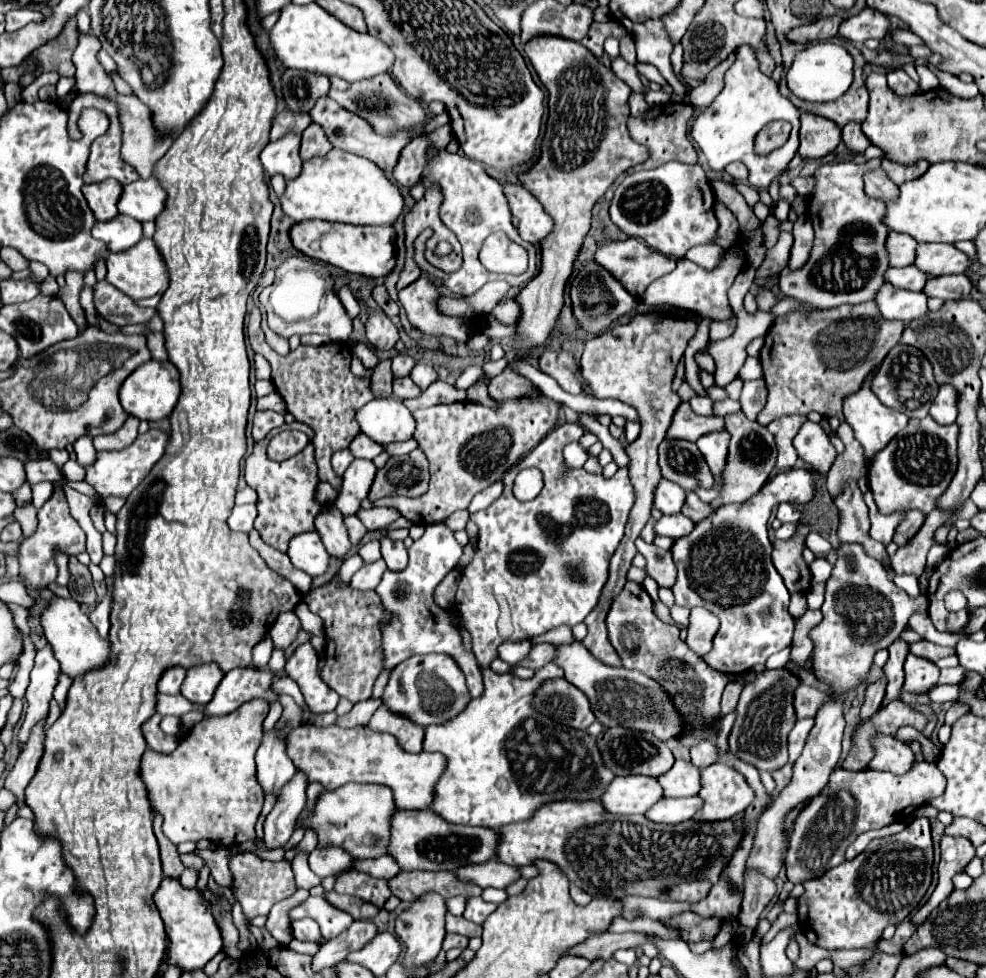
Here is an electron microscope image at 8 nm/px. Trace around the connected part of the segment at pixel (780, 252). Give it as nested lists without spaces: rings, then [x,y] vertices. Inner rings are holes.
[[[781,232],[779,242],[767,252],[765,260],[763,260],[761,266],[755,270],[755,276],[757,276],[757,278],[777,276],[783,268],[787,268],[791,246],[793,246],[793,234],[791,232]]]

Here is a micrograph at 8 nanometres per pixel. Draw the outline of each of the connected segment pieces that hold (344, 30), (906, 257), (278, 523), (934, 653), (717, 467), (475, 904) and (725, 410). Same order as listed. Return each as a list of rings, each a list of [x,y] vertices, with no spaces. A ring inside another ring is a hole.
[[[287,4],[269,36],[275,54],[285,64],[285,68],[339,76],[347,82],[385,74],[391,70],[391,62],[395,62],[395,56],[385,42],[379,42],[379,38],[371,34],[359,34],[357,30],[351,30],[317,4]]]
[[[889,232],[887,254],[889,254],[889,262],[893,268],[909,266],[915,258],[915,248],[917,248],[917,242],[911,236],[899,234],[899,232]]]
[[[267,440],[255,442],[251,456],[245,460],[245,480],[257,492],[257,510],[259,516],[255,518],[255,528],[261,540],[281,552],[287,552],[287,544],[295,534],[315,530],[315,518],[321,514],[325,504],[315,498],[319,476],[317,476],[317,462],[315,462],[315,448],[309,444],[299,456],[289,458],[287,462],[269,462],[265,448]],[[297,462],[305,462],[305,468],[299,470]]]
[[[917,642],[917,644],[911,644],[911,652],[915,652],[915,656],[919,658],[931,658],[931,662],[937,662],[939,658],[945,658],[945,656],[953,656],[955,650],[953,648],[945,648],[945,646],[937,646],[933,642]]]
[[[711,432],[697,440],[697,448],[705,456],[705,462],[709,464],[715,478],[719,478],[721,470],[725,468],[727,446],[729,446],[729,432]]]
[[[469,898],[467,902],[467,908],[463,912],[463,916],[475,924],[483,924],[485,918],[497,908],[497,904],[491,904],[491,902],[485,902],[483,898]]]
[[[719,400],[719,402],[713,402],[713,414],[715,416],[725,416],[725,414],[731,414],[731,412],[735,412],[735,410],[739,410],[739,402],[735,402],[735,400]]]

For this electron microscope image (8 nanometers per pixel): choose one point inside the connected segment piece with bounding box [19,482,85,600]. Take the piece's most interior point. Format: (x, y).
(58, 530)

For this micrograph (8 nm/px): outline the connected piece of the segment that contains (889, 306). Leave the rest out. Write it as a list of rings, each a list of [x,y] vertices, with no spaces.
[[[883,284],[879,294],[875,294],[875,302],[883,318],[913,322],[915,318],[923,318],[927,314],[927,296],[923,292],[899,290],[891,284]]]

